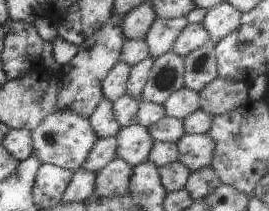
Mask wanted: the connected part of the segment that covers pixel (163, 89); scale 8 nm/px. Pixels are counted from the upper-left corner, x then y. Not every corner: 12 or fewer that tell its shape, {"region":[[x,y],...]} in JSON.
{"region":[[184,57],[154,59],[140,101],[162,105],[184,87]]}

